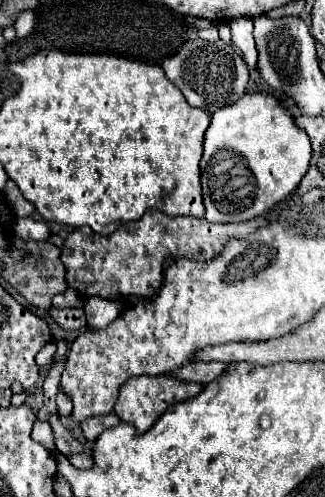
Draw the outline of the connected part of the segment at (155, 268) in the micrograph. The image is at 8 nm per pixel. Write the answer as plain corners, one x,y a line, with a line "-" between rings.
147,210
143,218
119,226
119,230
109,236
99,236
89,226
81,226
69,234
61,248
61,260
67,266
67,284
81,296
117,298
135,294
141,298
151,298
161,288
165,258
183,256
191,260
209,260
223,250
229,238
245,238
263,226
263,220
267,220
267,216
241,224
211,224
205,218
173,218
161,210

